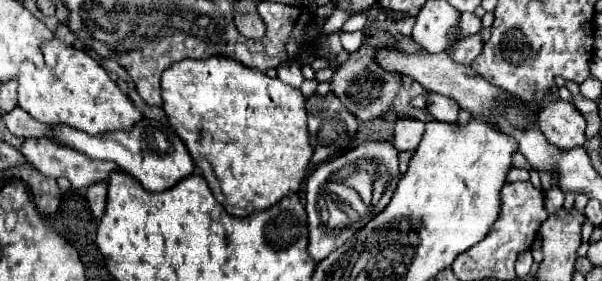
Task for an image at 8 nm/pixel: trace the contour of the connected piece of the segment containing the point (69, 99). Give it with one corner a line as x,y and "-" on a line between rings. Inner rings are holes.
60,40
42,44
44,68
24,62
18,74
18,106
42,124
66,124
86,134
98,136
116,130
130,130
142,120
140,110
132,104
106,70
82,50
66,46

